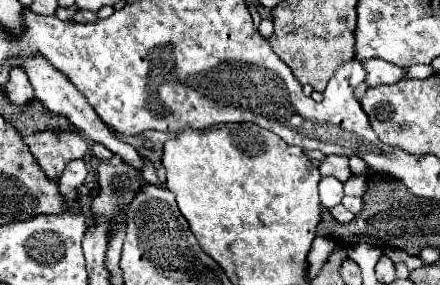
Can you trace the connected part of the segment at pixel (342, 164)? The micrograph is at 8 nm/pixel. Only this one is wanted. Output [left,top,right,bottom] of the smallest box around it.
[318,154,352,183]

